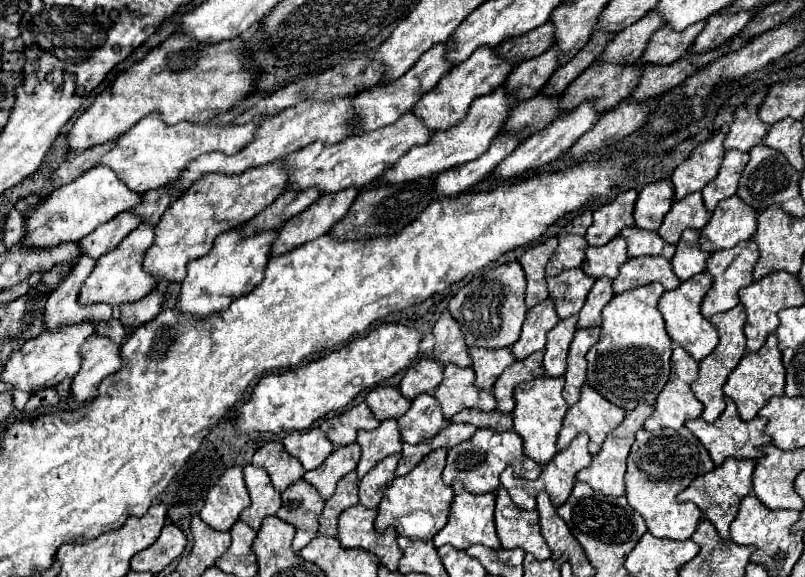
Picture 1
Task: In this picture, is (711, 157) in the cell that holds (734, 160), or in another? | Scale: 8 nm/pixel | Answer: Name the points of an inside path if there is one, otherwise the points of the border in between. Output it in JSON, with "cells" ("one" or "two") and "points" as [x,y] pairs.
{"cells":"two","points":[[701,191],[710,180],[713,180],[718,175],[725,151]]}

